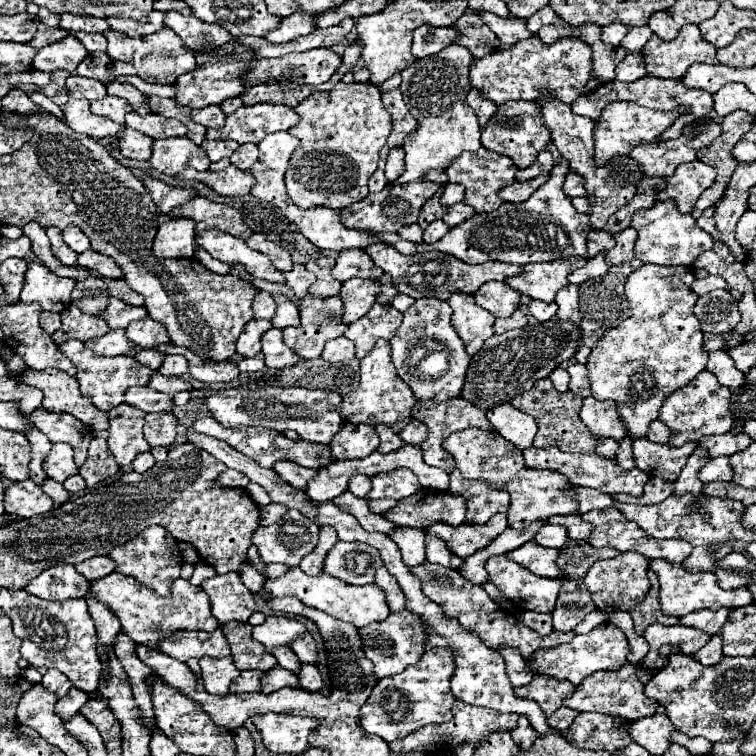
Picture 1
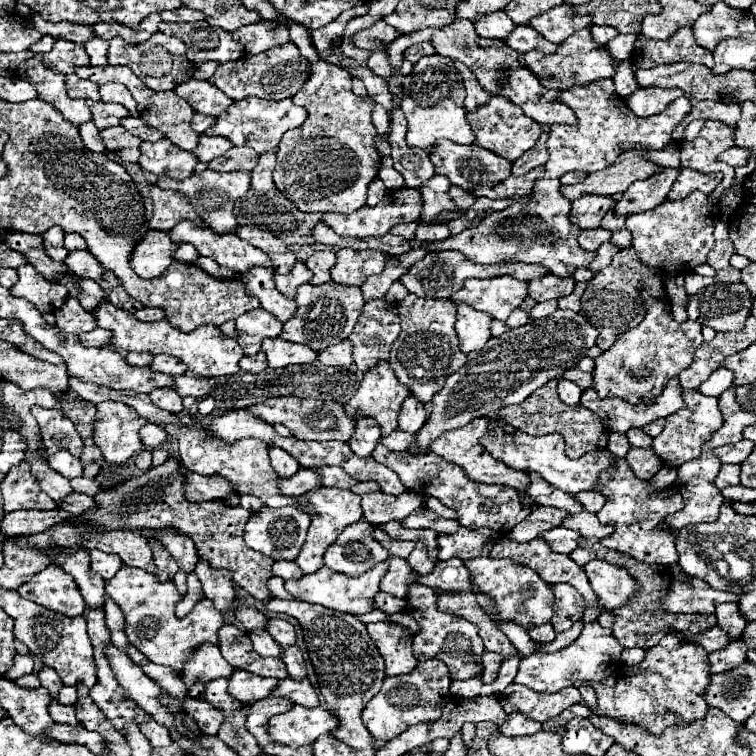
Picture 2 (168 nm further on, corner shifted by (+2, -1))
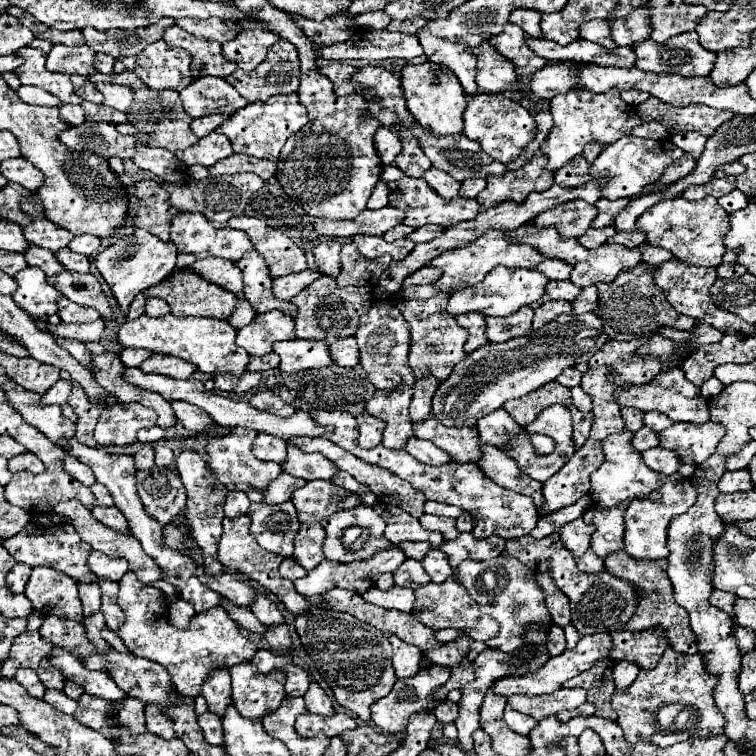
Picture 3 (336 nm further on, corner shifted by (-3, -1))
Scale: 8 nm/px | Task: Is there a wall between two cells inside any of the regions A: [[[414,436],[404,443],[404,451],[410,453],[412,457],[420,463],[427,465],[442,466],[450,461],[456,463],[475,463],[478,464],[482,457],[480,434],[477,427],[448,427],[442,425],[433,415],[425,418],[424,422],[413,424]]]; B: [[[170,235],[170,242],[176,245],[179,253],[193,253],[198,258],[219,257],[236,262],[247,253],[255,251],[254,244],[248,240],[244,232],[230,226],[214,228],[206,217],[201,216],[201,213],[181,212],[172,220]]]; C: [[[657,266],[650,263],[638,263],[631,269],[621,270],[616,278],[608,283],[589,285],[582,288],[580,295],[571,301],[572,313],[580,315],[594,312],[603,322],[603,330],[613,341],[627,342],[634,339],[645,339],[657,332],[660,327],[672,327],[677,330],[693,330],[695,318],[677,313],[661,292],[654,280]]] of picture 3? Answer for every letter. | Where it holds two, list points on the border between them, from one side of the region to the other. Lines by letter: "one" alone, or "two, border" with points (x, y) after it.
A: two, border (414, 436), (430, 440), (441, 448), (451, 460)
B: one
C: two, border (596, 284), (598, 301), (593, 311)

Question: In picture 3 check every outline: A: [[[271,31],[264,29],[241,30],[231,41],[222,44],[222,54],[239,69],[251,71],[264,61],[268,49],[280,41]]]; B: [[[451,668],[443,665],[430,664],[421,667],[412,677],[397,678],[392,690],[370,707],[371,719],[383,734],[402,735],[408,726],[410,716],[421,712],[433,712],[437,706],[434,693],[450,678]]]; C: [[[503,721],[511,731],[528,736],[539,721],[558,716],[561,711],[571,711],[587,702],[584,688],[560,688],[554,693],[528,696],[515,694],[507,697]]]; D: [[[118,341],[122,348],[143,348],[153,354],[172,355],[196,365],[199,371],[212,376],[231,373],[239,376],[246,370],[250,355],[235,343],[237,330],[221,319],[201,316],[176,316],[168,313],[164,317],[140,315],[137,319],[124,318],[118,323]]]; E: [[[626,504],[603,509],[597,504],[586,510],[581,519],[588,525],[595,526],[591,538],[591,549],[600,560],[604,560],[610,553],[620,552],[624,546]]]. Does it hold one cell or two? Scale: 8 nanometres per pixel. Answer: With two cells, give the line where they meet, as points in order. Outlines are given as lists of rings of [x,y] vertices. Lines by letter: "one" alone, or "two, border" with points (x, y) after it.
A: one
B: one
C: two, border (508, 704), (511, 708), (532, 716), (538, 721)
D: one
E: one

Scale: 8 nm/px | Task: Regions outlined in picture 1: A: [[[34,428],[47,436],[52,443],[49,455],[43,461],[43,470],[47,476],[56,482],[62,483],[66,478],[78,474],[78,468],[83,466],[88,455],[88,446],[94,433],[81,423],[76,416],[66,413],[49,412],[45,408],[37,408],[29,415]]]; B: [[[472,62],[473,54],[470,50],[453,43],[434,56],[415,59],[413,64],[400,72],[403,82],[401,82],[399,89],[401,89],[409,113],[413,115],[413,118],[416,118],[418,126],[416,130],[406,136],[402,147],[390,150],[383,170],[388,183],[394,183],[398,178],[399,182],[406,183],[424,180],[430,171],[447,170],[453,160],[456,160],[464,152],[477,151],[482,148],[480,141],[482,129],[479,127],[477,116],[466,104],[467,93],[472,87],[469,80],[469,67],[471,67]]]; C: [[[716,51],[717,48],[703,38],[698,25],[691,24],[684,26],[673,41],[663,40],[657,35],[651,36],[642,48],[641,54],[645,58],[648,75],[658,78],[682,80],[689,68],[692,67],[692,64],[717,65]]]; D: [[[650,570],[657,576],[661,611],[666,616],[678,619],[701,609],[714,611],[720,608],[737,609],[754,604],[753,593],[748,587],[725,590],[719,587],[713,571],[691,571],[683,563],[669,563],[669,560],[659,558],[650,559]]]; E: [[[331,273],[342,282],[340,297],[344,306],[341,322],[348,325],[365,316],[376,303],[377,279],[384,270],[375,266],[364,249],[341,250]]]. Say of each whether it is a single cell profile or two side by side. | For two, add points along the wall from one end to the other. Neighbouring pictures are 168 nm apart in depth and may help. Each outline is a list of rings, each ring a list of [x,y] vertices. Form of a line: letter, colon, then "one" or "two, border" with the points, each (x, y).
A: two, border (52, 443), (63, 442), (72, 449), (73, 461), (77, 469)
B: two, border (402, 146), (404, 169), (399, 177)
C: one
D: one
E: two, border (375, 281), (363, 277), (352, 277), (342, 283)

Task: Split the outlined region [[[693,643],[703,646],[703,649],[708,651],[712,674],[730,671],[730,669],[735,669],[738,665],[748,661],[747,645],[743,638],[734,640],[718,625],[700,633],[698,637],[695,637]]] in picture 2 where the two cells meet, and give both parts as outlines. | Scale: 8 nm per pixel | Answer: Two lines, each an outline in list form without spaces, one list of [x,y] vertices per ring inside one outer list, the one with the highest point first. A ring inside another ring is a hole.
[[[714,625],[711,629],[707,629],[706,632],[700,633],[698,637],[695,637],[693,643],[703,646],[703,649],[708,653],[714,653],[714,651],[726,649],[727,645],[730,645],[733,640],[734,638],[731,638],[718,625]]]
[[[743,638],[733,640],[726,649],[708,653],[708,659],[711,664],[711,673],[718,674],[730,669],[735,669],[738,665],[745,663],[747,660],[747,645]]]

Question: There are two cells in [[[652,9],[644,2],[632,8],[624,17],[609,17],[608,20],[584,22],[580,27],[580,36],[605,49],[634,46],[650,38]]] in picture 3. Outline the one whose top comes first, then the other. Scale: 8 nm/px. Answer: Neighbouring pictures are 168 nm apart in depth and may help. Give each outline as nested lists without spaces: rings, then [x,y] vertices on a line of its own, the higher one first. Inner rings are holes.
[[[644,2],[639,7],[632,8],[628,16],[608,18],[608,26],[610,26],[612,37],[618,48],[634,46],[650,38],[651,11],[647,2]]]
[[[593,20],[584,22],[580,27],[580,36],[592,43],[596,43],[605,49],[618,48],[611,34],[607,20]]]

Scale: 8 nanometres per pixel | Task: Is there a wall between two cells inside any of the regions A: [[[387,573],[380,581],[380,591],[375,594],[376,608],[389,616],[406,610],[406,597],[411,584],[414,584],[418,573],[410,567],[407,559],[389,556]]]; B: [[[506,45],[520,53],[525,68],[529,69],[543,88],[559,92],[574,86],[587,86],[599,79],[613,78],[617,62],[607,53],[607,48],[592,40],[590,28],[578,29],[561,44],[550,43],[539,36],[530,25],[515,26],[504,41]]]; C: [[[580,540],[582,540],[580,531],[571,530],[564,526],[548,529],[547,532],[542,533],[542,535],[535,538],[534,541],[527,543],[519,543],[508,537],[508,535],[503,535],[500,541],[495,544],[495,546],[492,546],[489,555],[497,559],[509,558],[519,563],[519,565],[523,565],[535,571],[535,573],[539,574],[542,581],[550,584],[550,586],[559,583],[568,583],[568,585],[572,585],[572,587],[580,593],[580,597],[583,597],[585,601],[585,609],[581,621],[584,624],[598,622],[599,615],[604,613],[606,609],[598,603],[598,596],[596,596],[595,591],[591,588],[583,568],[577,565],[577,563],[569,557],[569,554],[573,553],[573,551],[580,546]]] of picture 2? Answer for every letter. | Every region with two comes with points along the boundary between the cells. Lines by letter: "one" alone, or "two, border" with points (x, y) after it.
A: two, border (380, 591), (385, 590), (405, 599)
B: two, border (558, 44), (555, 52), (544, 54), (531, 49), (521, 56)
C: two, border (539, 536), (556, 552), (568, 555)

